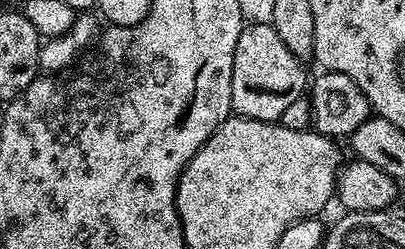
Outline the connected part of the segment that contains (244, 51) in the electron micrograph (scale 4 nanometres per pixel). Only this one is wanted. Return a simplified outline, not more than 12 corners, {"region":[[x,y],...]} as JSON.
{"region":[[272,24],[233,54],[232,113],[278,122],[308,91],[304,61]]}

